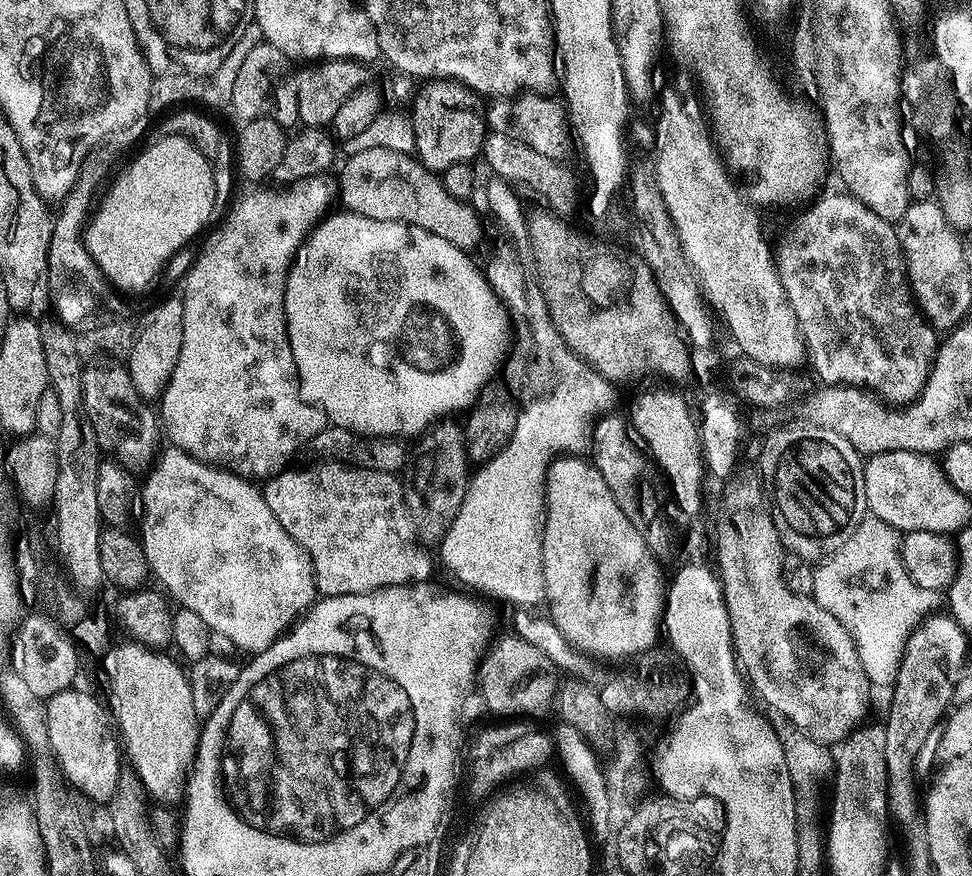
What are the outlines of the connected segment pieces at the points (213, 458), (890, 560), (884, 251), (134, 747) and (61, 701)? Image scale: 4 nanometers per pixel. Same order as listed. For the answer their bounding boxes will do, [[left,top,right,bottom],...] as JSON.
[[158,174,338,482],[811,515,941,686],[774,194,938,406],[102,642,202,806],[47,686,122,802]]

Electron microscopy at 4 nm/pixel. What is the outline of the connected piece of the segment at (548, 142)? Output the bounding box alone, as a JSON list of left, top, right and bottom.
[486,94,574,161]

